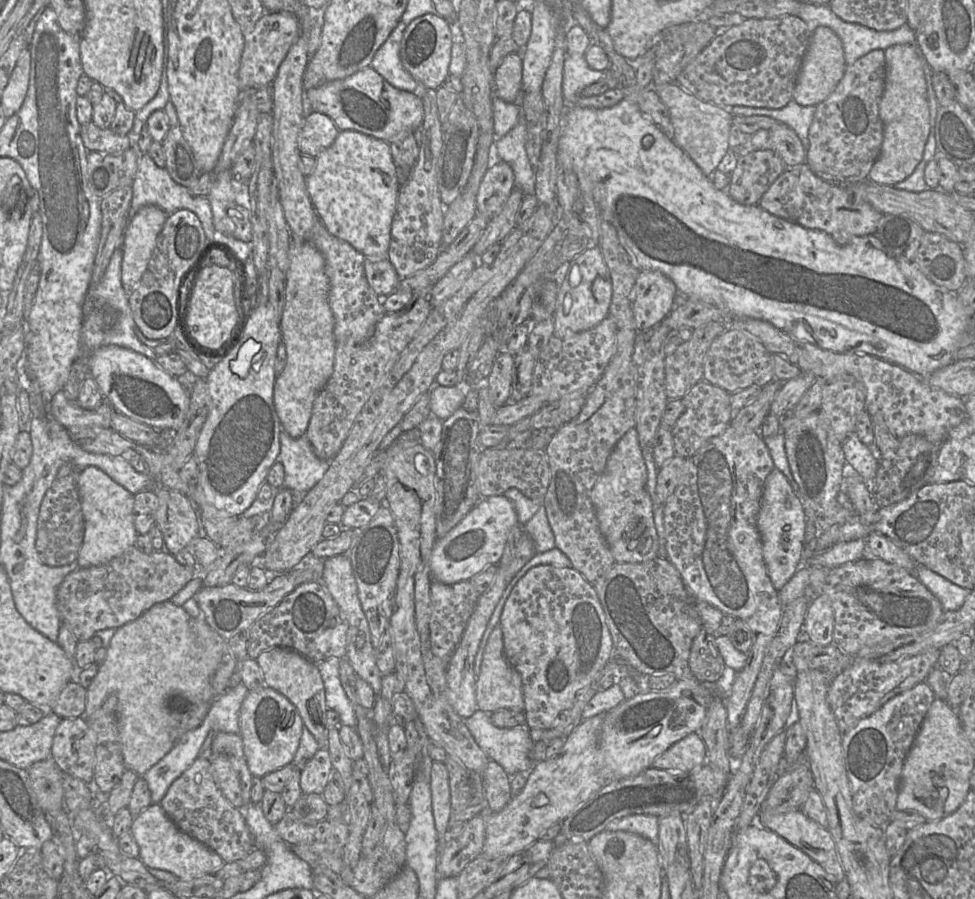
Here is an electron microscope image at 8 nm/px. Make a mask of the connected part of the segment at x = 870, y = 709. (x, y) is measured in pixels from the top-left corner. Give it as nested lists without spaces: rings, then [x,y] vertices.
[[[939,649],[928,650],[886,663],[867,659],[852,659],[850,665],[831,680],[827,693],[827,701],[841,736],[853,729],[860,720],[879,710],[897,694],[925,681],[930,670],[937,666],[939,654]]]

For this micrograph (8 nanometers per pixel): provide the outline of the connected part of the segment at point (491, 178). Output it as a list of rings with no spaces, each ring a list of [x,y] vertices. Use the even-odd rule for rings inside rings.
[[[494,161],[486,171],[476,197],[477,215],[492,219],[501,210],[515,188],[511,166]]]

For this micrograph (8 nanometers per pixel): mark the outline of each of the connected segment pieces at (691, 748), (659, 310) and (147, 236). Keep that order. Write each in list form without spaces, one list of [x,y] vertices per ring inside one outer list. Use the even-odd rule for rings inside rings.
[[[693,732],[656,757],[651,767],[684,772],[701,766],[706,761],[706,748],[700,732]]]
[[[641,271],[630,295],[637,331],[652,330],[652,328],[661,323],[674,308],[674,298],[677,291],[674,282],[661,272]]]
[[[145,205],[129,220],[121,247],[121,282],[127,293],[142,279],[167,216],[159,207]]]

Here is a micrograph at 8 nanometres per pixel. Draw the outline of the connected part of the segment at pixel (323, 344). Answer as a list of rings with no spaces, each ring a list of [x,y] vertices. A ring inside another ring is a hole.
[[[291,240],[285,281],[285,305],[280,320],[286,364],[274,384],[273,403],[281,427],[292,438],[305,435],[315,398],[334,370],[335,319],[328,301],[329,279],[323,255],[306,240]]]

